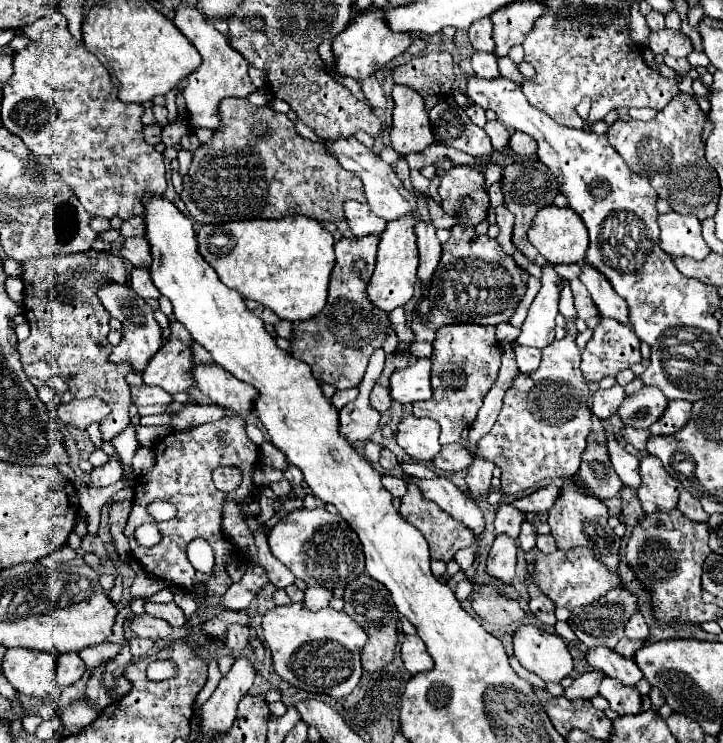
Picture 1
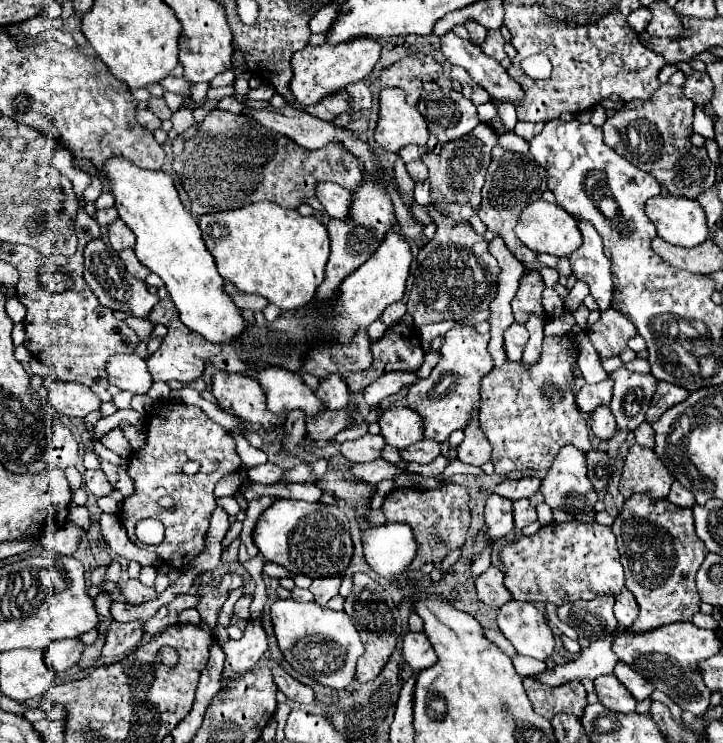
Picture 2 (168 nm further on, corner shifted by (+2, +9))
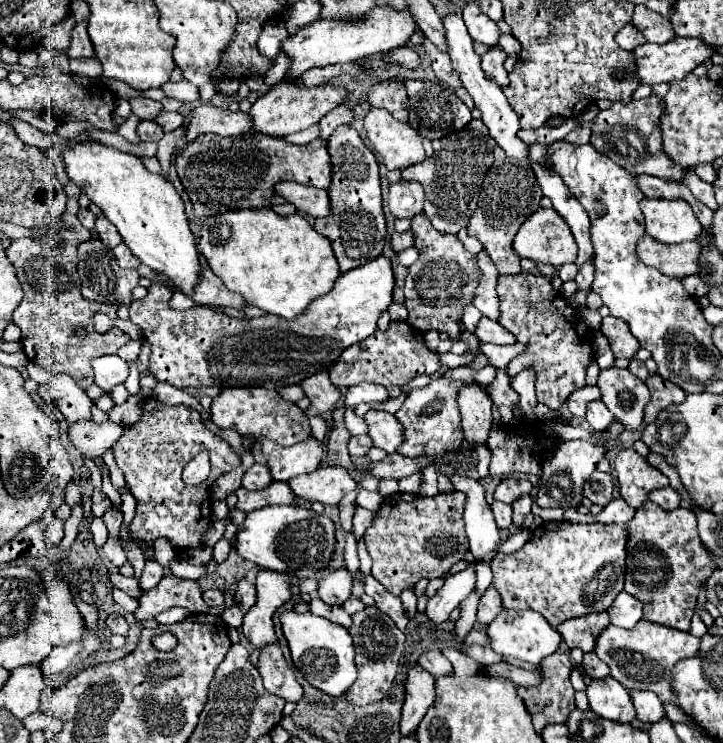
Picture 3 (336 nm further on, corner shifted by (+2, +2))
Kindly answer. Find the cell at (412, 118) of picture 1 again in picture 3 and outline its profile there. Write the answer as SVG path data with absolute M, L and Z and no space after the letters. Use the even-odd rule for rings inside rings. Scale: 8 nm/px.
M383 108L369 110L365 116L365 130L375 150L383 156L387 170L403 170L427 158L419 132L409 122L389 116Z

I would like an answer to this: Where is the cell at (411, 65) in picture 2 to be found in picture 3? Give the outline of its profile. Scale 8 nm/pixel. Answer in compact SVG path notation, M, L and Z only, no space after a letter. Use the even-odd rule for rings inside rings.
M385 80L375 84L369 94L369 104L375 108L385 108L389 110L397 120L407 120L409 118L409 98L405 84L399 80Z

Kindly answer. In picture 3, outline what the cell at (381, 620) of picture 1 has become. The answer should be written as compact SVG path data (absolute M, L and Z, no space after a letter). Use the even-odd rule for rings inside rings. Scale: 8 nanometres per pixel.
M365 606L365 610L353 614L353 624L349 628L349 634L355 644L355 654L357 654L355 662L359 666L359 676L345 696L349 702L353 702L357 706L365 706L365 704L377 702L387 696L387 692L395 680L399 658L403 654L405 634L377 606Z

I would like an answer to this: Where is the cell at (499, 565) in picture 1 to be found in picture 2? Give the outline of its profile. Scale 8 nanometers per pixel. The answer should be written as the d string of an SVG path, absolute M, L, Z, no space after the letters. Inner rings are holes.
M491 565L477 581L475 581L475 589L477 589L477 597L481 603L485 605L493 605L493 607L501 607L503 603L507 603L509 591L503 585L503 573L499 567Z

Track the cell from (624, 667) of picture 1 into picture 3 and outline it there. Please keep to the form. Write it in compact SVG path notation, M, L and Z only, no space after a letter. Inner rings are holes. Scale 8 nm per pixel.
M633 690L631 692L631 698L633 698L633 706L637 710L637 718L641 722L659 722L663 716L665 716L665 710L663 710L663 702L659 702L659 696L653 694L653 692L637 692Z

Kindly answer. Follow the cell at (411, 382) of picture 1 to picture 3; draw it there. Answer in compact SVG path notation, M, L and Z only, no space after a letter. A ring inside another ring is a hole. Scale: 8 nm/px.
M357 384L349 388L345 394L345 406L355 408L357 404L375 404L375 402L385 402L389 400L389 392L381 384Z

